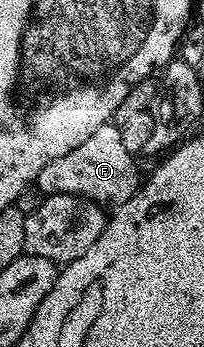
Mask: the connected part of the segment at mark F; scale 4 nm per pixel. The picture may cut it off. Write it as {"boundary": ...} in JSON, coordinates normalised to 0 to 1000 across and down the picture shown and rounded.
{"boundary":[[[564,352],[500,360],[500,372],[461,372],[382,429],[343,429],[324,452],[265,452],[186,499],[172,536],[230,568],[245,562],[392,562],[490,588],[515,602],[593,597],[686,536],[696,504],[667,496],[672,461],[618,429],[598,406],[598,383]]]}

